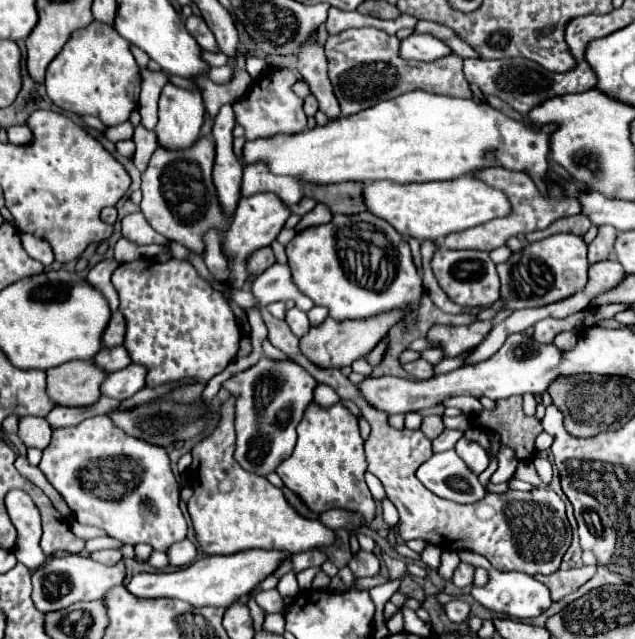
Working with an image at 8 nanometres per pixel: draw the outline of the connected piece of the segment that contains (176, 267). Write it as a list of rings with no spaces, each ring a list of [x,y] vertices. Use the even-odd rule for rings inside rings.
[[[146,259],[122,263],[112,275],[112,283],[120,293],[120,311],[128,321],[124,347],[128,349],[134,363],[140,363],[148,369],[148,375],[146,375],[148,387],[158,387],[168,381],[178,381],[182,377],[196,377],[198,379],[196,385],[174,389],[168,395],[174,401],[188,403],[198,399],[206,383],[214,375],[222,373],[232,359],[236,359],[236,353],[240,347],[240,325],[234,313],[230,311],[228,303],[224,301],[222,293],[216,291],[208,281],[204,281],[190,263],[178,261],[178,259],[170,259],[168,263],[146,261]]]

